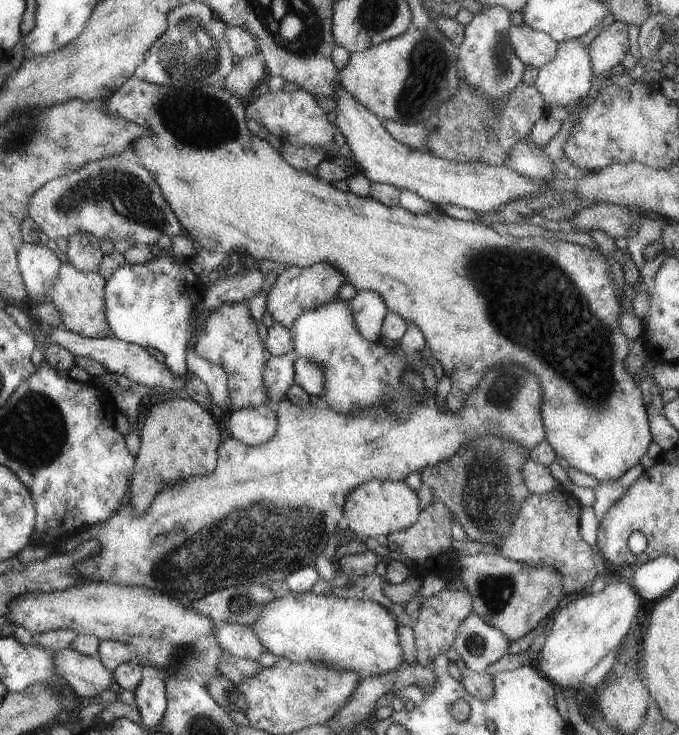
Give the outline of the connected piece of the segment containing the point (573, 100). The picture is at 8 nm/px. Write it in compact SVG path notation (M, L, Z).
M562 40L556 42L555 56L537 69L535 85L537 92L541 94L545 108L550 104L567 108L569 104L577 104L585 98L591 86L593 74L590 69L589 48L579 40Z

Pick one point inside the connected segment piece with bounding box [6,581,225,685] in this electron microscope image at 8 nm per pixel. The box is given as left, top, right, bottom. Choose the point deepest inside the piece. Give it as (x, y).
(166, 635)

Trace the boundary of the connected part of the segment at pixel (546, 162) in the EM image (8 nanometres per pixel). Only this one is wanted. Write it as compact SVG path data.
M528 135L509 150L503 166L517 172L519 176L525 176L527 180L551 180L553 164L544 148L545 146L536 147Z

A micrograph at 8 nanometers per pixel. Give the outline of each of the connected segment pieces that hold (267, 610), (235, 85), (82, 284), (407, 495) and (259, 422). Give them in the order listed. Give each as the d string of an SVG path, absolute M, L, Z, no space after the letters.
M311 591L289 592L287 597L273 598L263 604L257 612L257 618L248 624L259 644L266 652L289 660L317 660L327 662L335 670L357 672L360 680L368 676L377 676L395 670L404 661L403 652L397 640L397 622L389 612L375 601L369 599L338 598L332 595L315 594Z
M259 55L240 56L235 59L231 72L224 78L224 86L227 92L239 96L248 101L253 90L257 88L260 80L267 76L263 59Z
M68 262L61 263L55 280L45 288L45 298L59 314L60 327L85 337L111 337L103 314L103 286L105 279L96 272L79 272Z
M367 480L348 492L342 506L342 518L338 522L344 530L363 540L368 536L382 541L393 531L407 528L417 520L420 512L419 497L404 481Z
M245 407L230 412L227 432L245 446L259 446L267 442L277 430L274 407Z

